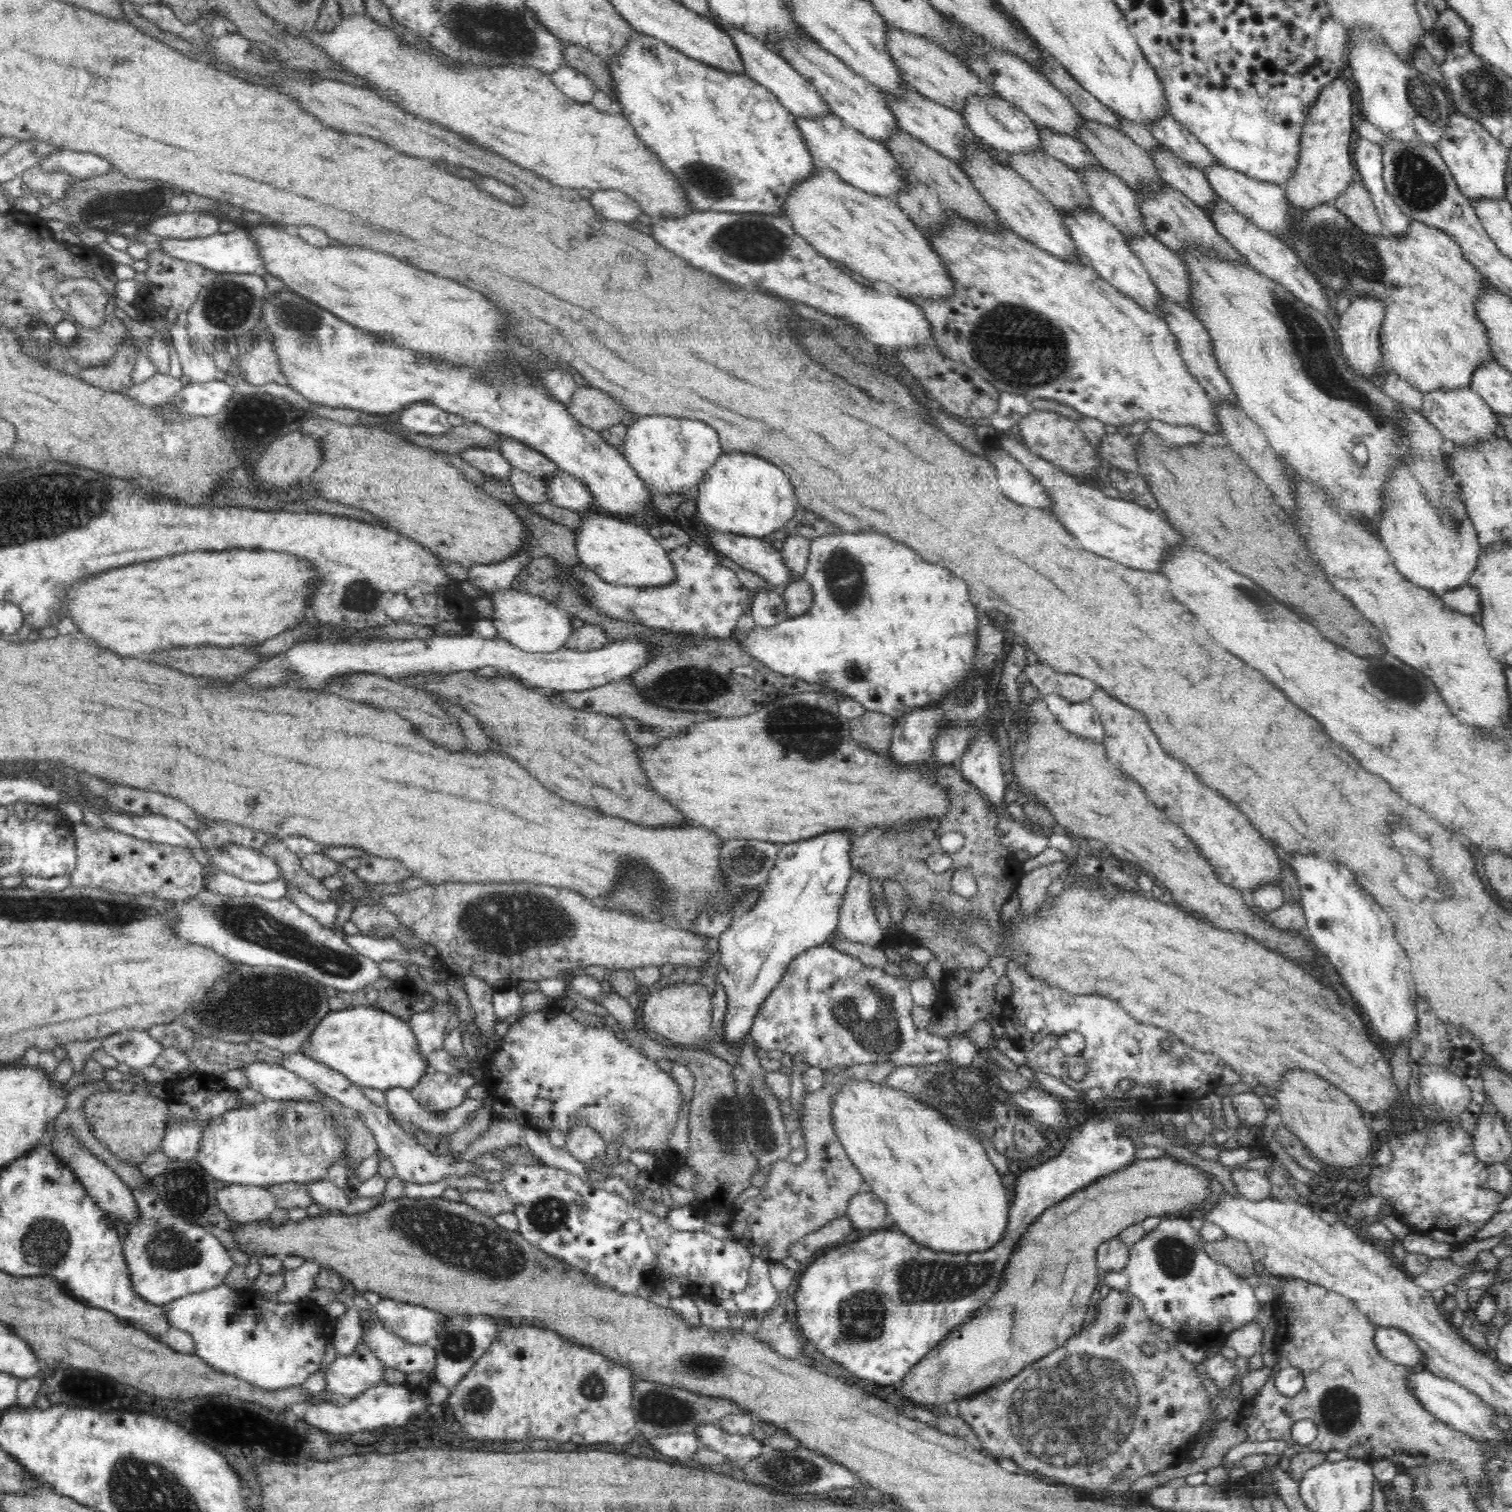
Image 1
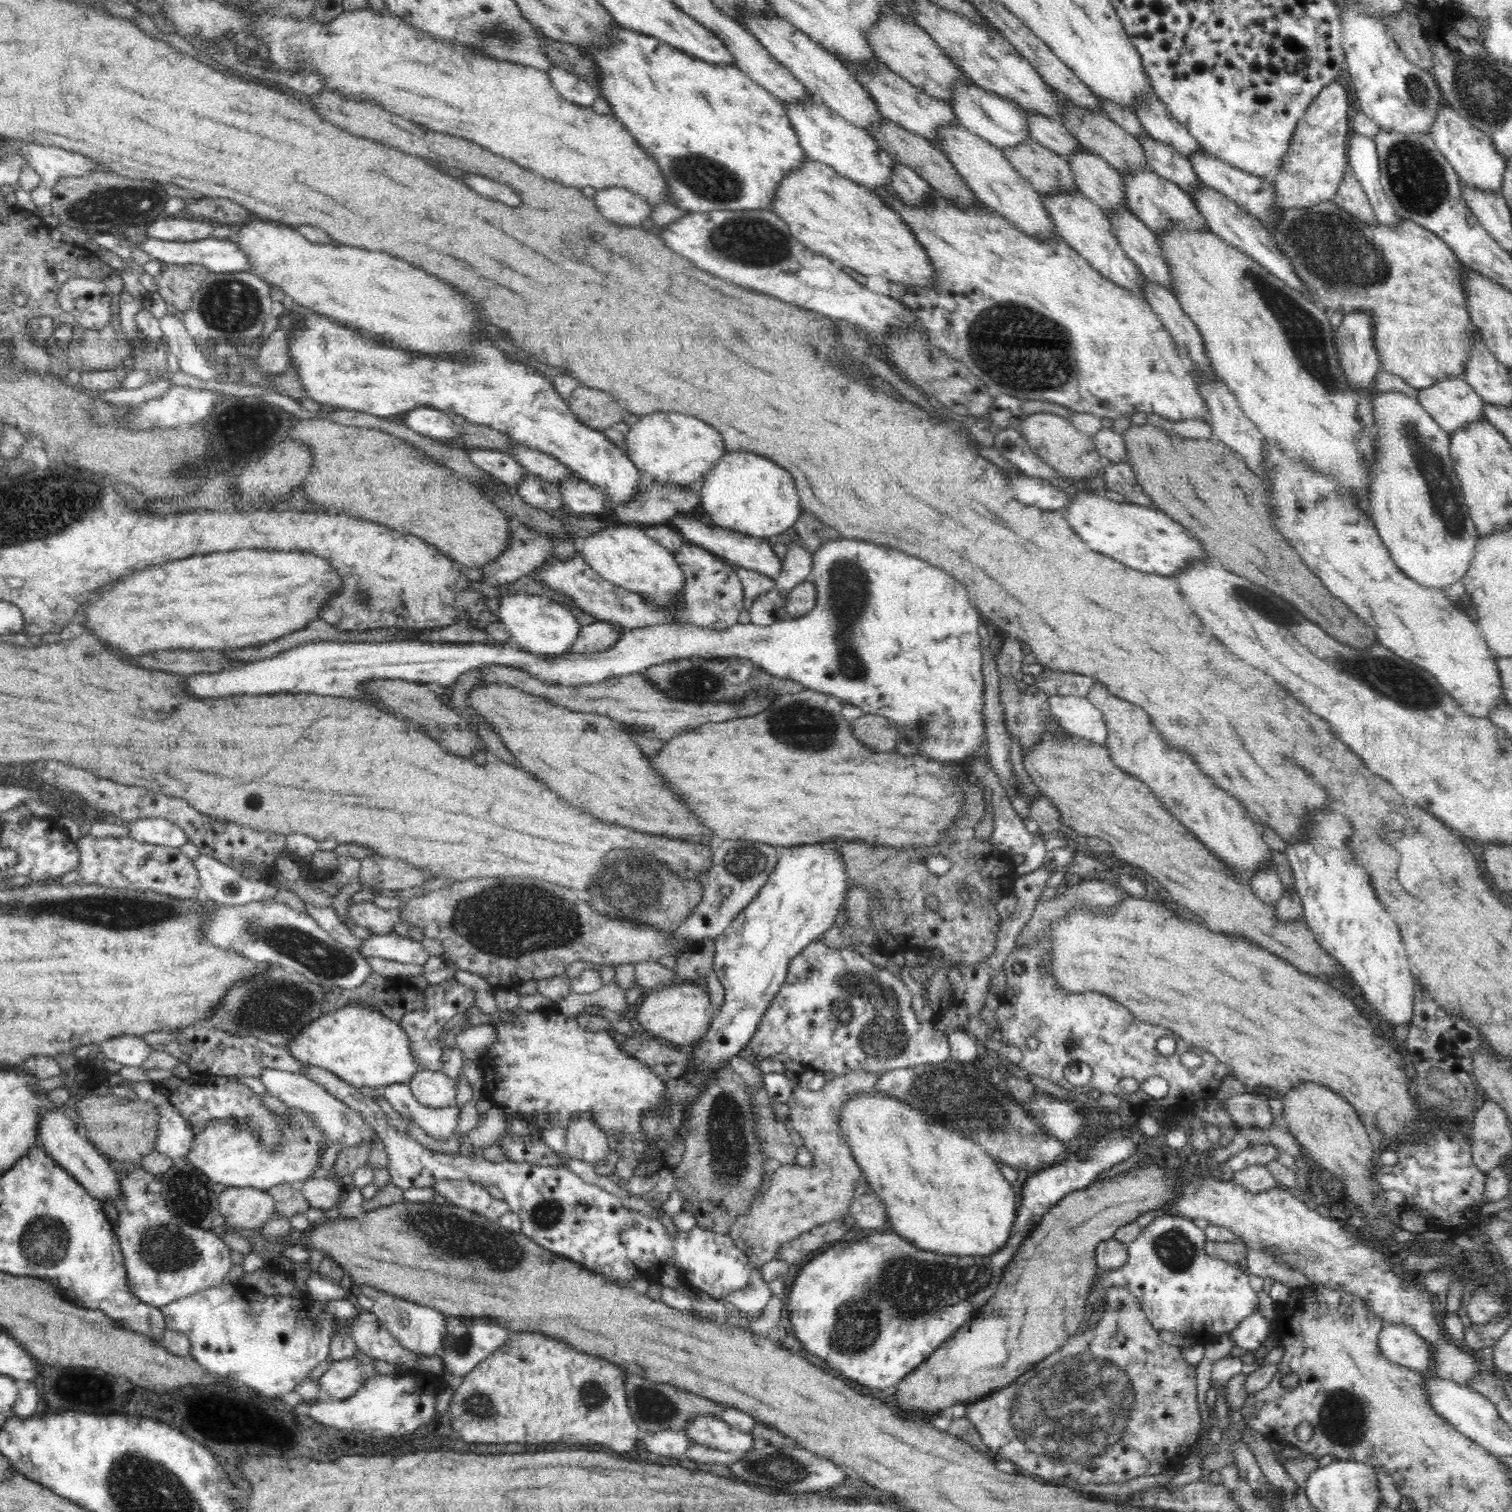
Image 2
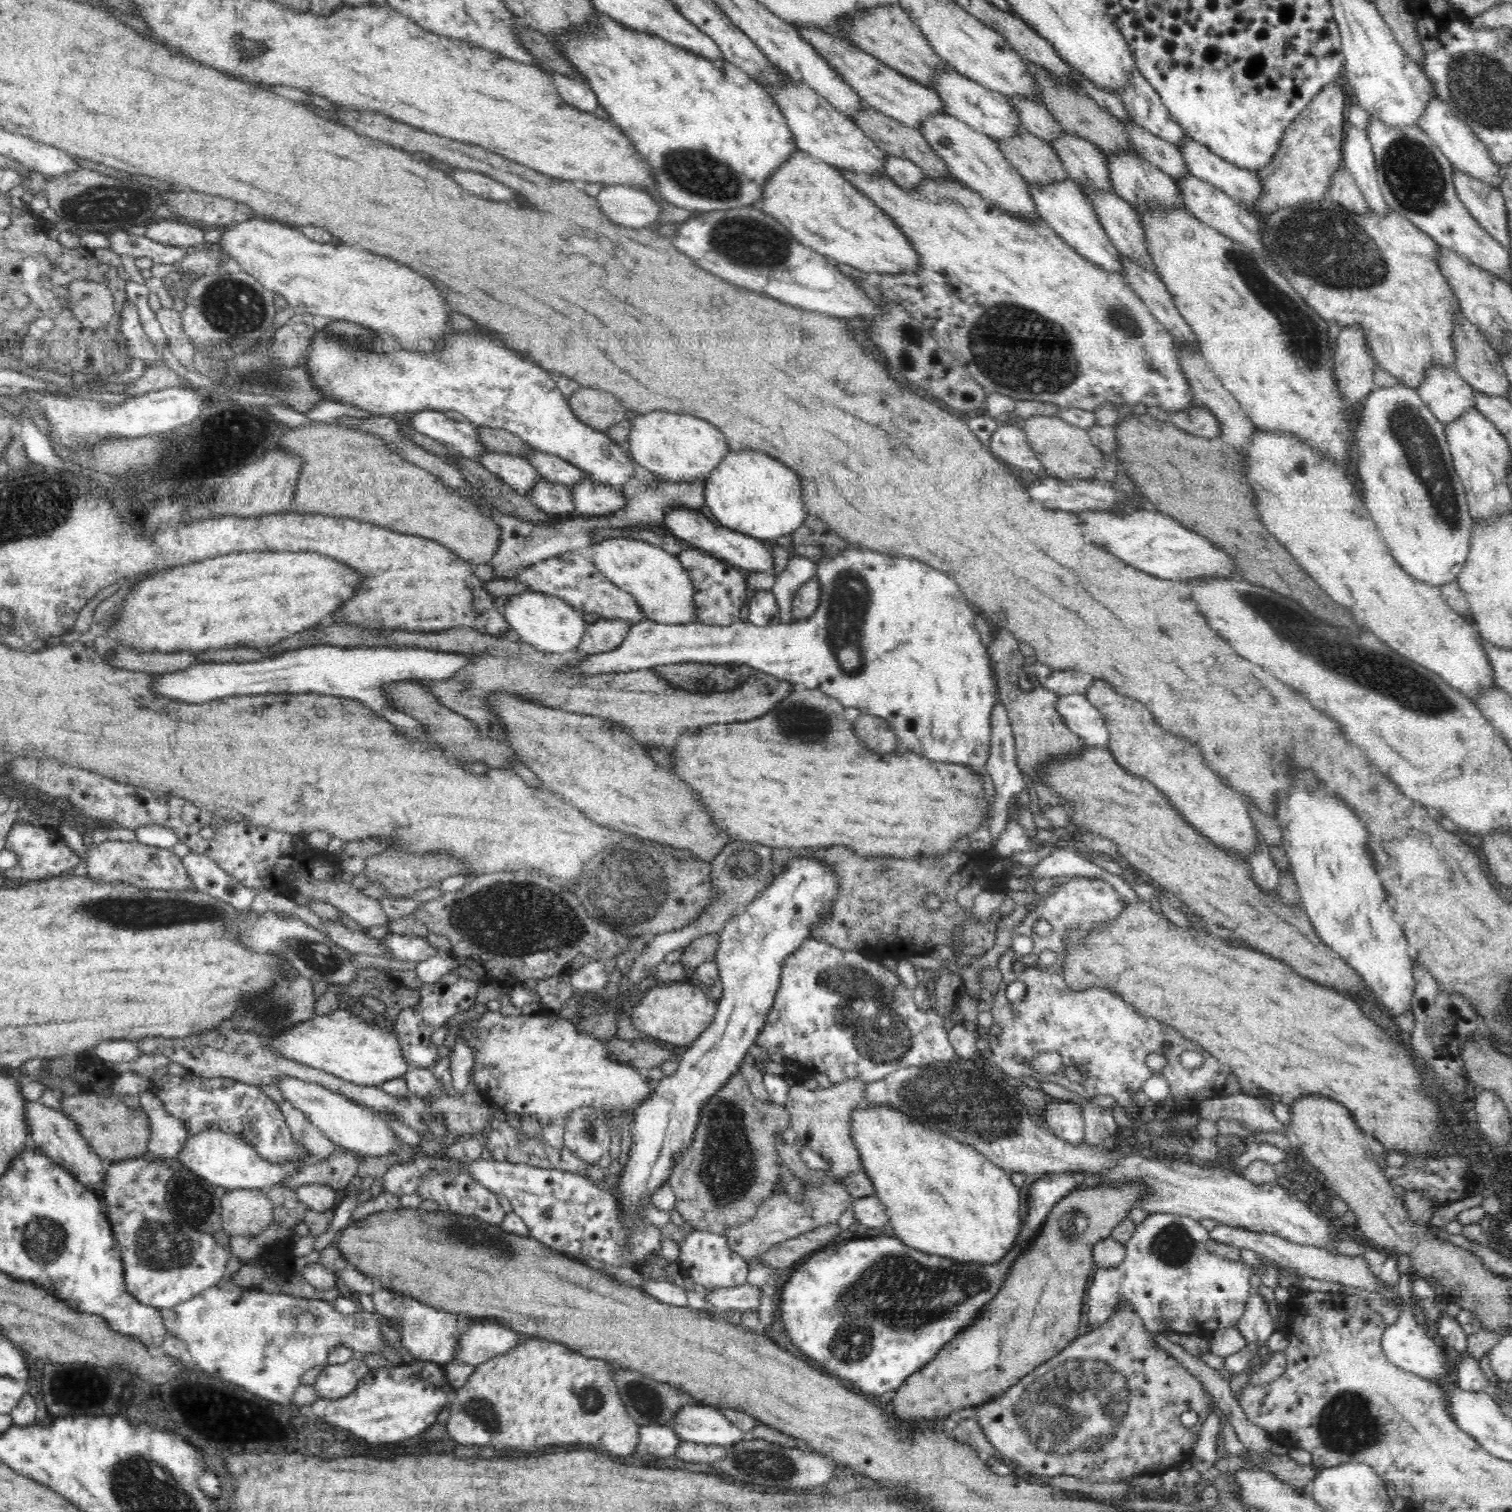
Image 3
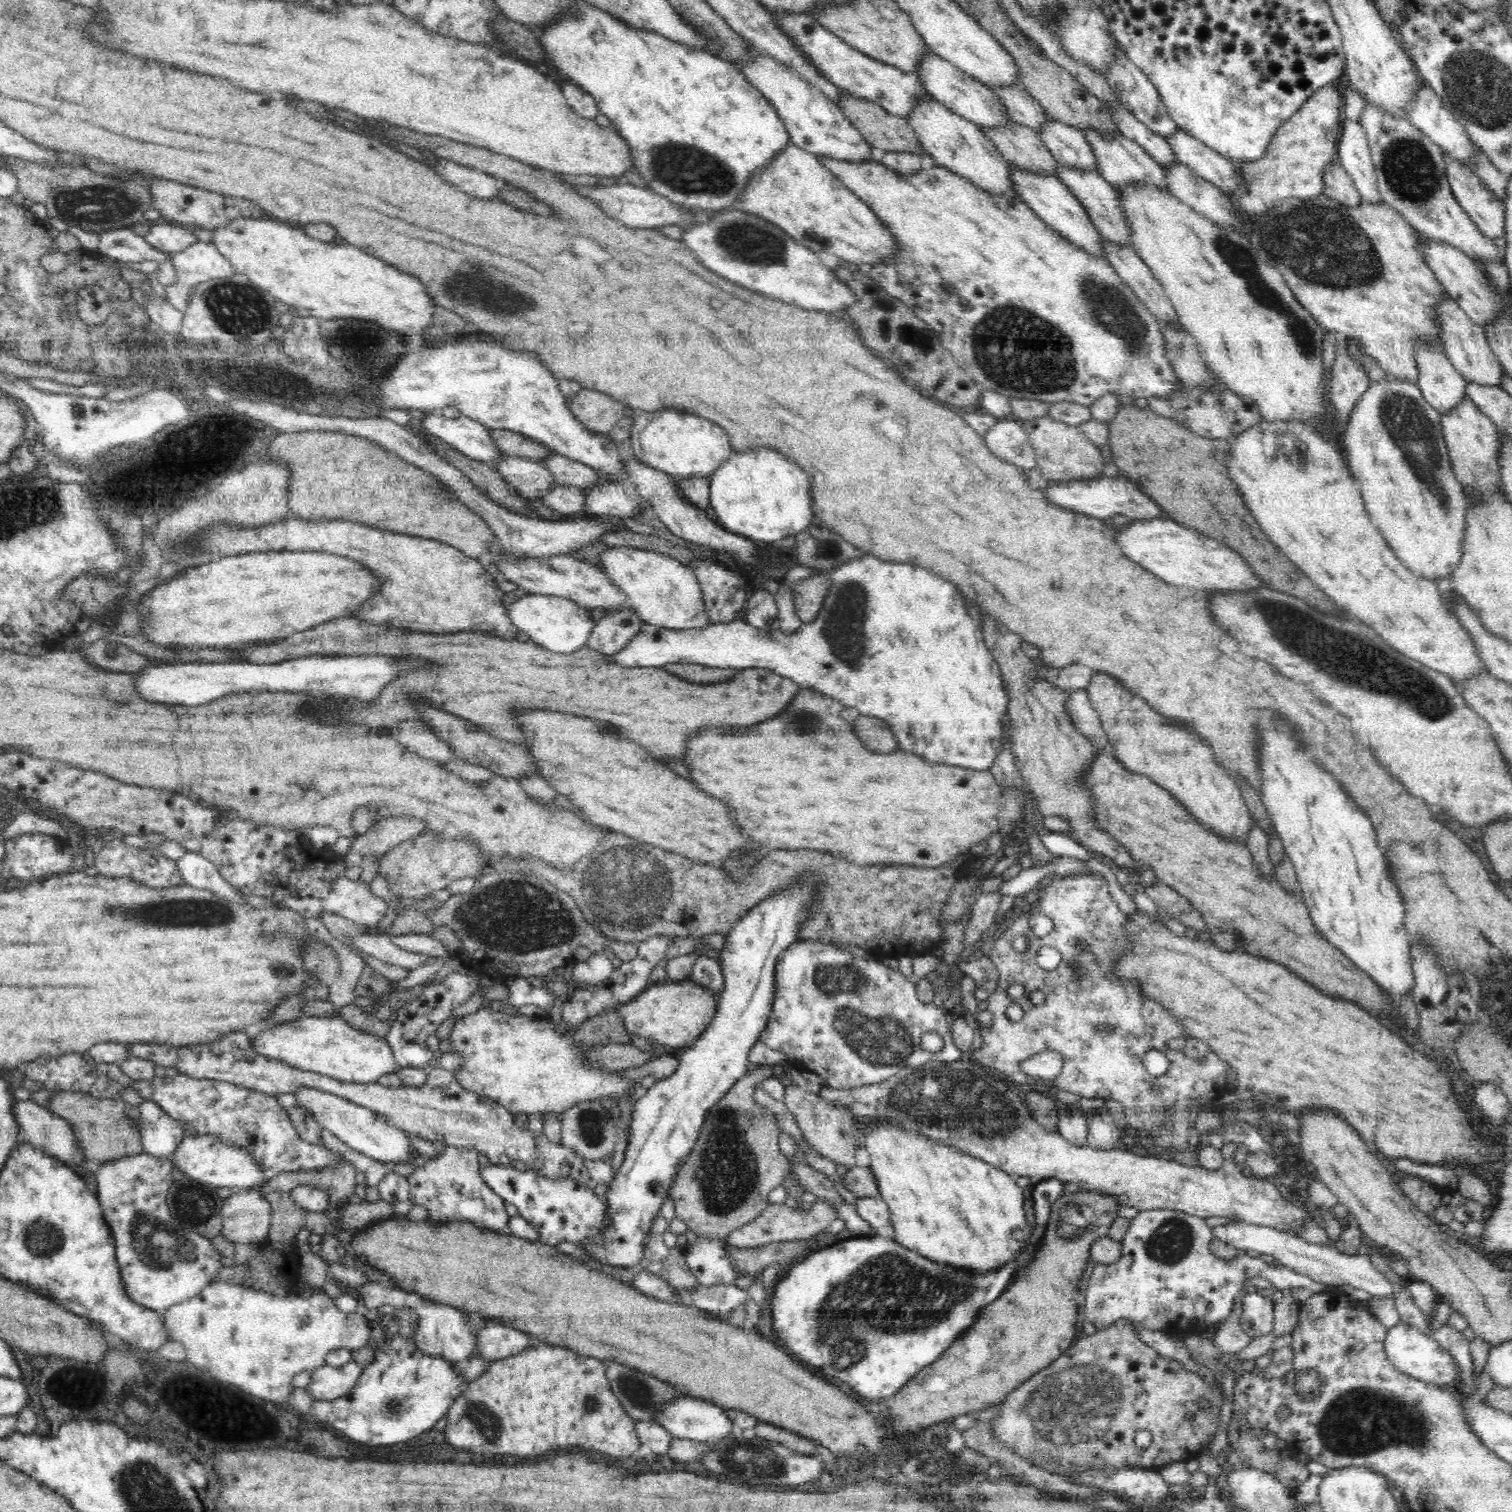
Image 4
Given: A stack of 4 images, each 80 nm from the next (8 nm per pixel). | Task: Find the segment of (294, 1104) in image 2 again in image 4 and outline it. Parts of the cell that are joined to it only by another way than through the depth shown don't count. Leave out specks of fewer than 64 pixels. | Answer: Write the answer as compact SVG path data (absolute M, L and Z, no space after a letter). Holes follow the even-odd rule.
M298 1087L293 1095L298 1100L298 1107L307 1112L309 1119L315 1119L321 1128L326 1128L330 1134L336 1135L336 1138L350 1148L391 1166L405 1165L405 1163L413 1163L416 1160L413 1155L410 1156L412 1145L408 1133L390 1124L386 1117L373 1110L310 1087Z

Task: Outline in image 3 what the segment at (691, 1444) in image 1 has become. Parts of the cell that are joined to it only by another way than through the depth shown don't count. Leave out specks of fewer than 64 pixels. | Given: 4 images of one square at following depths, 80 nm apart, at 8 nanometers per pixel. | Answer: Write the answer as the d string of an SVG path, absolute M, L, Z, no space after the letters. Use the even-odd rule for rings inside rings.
M668 1425L640 1426L639 1432L641 1434L640 1441L645 1444L645 1449L662 1457L672 1457L676 1454L682 1441L672 1426Z

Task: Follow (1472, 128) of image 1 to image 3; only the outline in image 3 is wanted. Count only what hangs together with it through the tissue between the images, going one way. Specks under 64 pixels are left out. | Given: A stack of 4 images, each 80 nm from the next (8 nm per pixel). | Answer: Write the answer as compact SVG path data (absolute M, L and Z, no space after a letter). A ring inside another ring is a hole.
M1437 97L1432 98L1426 104L1426 110L1422 118L1418 118L1418 126L1428 134L1434 144L1445 154L1445 157L1453 164L1453 168L1472 178L1477 178L1490 186L1498 189L1503 175L1503 169L1490 157L1490 151L1486 145L1476 137L1474 131L1462 119L1458 119L1450 107Z

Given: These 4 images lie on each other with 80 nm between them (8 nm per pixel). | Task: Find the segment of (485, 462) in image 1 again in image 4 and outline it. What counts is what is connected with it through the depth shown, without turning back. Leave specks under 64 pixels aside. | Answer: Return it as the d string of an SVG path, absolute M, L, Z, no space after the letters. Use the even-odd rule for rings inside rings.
M502 457L492 467L518 495L528 500L540 499L551 486L556 485L552 472L543 466L543 462L534 459Z

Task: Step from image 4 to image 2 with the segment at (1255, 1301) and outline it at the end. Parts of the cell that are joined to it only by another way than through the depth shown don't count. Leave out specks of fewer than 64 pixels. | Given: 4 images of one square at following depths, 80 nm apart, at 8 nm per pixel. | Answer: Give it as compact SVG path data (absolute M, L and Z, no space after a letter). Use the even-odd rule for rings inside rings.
M1260 1308L1252 1312L1248 1318L1244 1318L1238 1326L1231 1331L1230 1338L1237 1346L1237 1352L1257 1350L1268 1336L1272 1322L1270 1317L1265 1317Z

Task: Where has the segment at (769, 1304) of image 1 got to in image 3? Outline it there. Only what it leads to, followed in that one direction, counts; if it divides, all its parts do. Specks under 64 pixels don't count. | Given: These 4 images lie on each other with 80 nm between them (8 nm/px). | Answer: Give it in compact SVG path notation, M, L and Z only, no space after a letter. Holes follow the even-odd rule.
M746 1282L742 1286L718 1288L712 1293L707 1292L706 1301L712 1303L712 1308L716 1307L719 1315L723 1317L728 1312L737 1310L758 1310L762 1296L760 1287Z

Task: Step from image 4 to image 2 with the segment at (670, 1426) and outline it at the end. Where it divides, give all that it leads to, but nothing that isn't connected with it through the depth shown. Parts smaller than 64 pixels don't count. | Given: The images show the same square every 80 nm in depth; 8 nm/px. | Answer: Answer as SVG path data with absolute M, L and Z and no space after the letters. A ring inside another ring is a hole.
M696 1416L692 1422L688 1422L688 1428L684 1431L694 1443L723 1450L731 1455L750 1452L759 1444L750 1432L730 1428L719 1416Z

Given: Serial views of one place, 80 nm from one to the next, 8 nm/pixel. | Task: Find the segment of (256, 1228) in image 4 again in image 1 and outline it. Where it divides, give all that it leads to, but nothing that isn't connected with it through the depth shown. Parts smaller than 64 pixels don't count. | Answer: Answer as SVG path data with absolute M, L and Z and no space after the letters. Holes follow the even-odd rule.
M230 1183L218 1190L218 1207L236 1224L260 1222L270 1218L277 1201L269 1188Z

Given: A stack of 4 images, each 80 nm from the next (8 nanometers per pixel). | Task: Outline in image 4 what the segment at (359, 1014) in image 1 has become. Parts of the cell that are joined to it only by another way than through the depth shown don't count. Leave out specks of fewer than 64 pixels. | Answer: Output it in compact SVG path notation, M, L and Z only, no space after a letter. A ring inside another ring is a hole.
M338 1013L333 1017L302 1016L272 1025L252 1039L252 1049L300 1070L324 1074L344 1082L378 1083L380 1076L397 1073L400 1068L394 1059L392 1047L384 1037L356 1030Z

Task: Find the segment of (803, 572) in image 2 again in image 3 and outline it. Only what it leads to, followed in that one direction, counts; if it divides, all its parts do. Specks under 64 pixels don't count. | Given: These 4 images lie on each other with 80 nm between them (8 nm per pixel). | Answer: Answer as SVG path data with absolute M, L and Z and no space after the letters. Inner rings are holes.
M795 555L789 558L786 568L780 574L775 575L775 583L771 591L778 601L780 609L780 623L793 623L792 598L804 582L814 578L817 564L812 560Z

